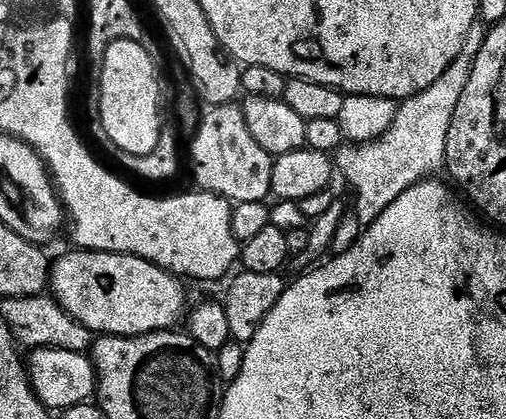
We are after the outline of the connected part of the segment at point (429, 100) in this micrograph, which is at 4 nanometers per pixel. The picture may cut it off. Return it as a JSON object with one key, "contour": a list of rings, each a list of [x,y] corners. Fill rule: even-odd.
{"contour":[[[485,24],[473,25],[463,50],[452,66],[427,90],[418,92],[397,106],[395,117],[384,135],[369,143],[343,143],[333,152],[337,174],[343,176],[356,191],[354,218],[361,228],[374,223],[405,191],[437,176],[437,172],[445,168],[448,128],[487,32]]]}

